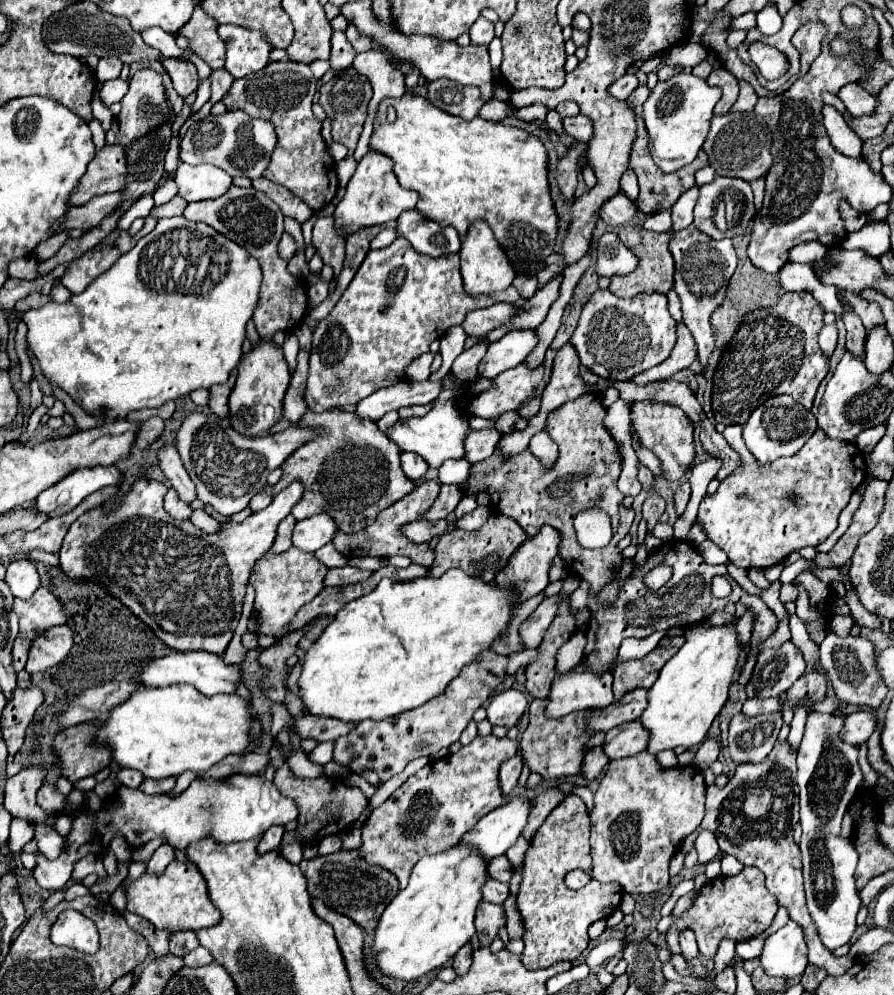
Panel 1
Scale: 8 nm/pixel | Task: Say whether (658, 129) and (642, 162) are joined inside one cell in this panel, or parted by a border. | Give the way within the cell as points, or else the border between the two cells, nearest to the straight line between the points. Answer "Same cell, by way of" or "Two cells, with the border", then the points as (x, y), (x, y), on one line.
Two cells, with the border (651, 93), (643, 107), (643, 119), (648, 129), (652, 158), (656, 166), (659, 166), (665, 173), (675, 172), (686, 164), (691, 164), (702, 149)

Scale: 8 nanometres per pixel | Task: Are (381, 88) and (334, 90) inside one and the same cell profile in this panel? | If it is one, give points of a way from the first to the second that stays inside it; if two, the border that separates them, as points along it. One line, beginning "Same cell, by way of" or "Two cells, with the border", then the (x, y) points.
Two cells, with the border (353, 67), (360, 74), (368, 78), (373, 88), (373, 96), (368, 104), (367, 118), (354, 152), (354, 158), (357, 163)

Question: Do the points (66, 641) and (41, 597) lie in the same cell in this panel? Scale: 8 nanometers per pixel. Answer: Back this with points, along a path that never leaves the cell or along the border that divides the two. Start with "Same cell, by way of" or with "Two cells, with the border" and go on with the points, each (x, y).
Two cells, with the border (25, 668), (31, 643), (35, 641), (35, 637), (39, 633), (44, 633), (52, 626), (66, 624)

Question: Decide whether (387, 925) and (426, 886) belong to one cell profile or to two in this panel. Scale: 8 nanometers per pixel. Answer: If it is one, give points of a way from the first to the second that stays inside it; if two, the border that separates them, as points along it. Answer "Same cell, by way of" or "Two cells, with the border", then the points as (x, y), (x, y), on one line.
Same cell, by way of (426, 888)

